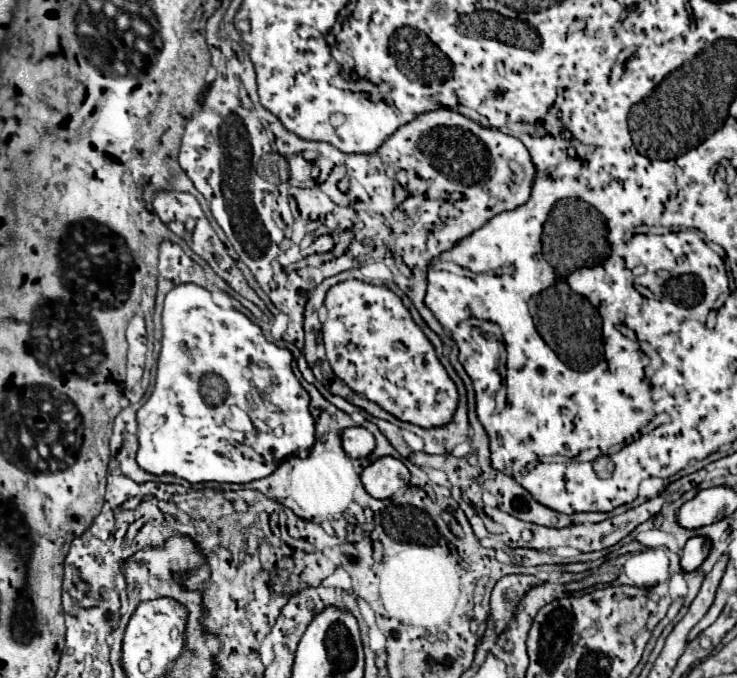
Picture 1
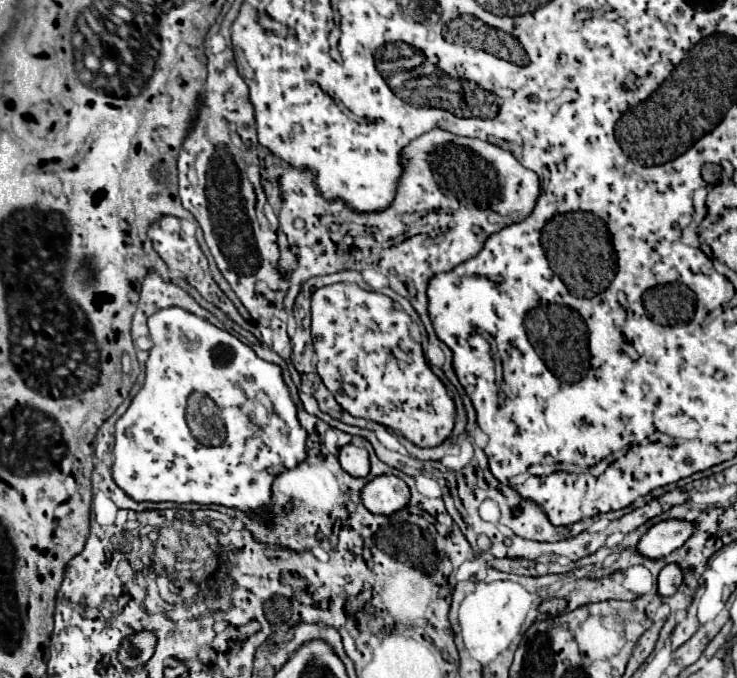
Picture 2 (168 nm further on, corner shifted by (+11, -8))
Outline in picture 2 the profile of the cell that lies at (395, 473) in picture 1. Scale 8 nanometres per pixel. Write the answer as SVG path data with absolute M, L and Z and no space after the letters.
M381 475L363 487L361 499L371 513L393 515L409 503L409 487L399 477Z

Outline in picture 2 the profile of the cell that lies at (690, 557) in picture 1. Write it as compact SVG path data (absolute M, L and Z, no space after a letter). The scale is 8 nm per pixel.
M673 563L665 565L657 577L657 593L661 597L671 597L677 591L677 587L681 585L681 579L683 579L683 573L681 573L679 565L673 565Z

